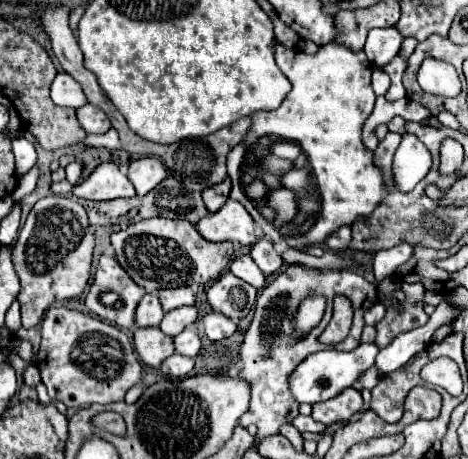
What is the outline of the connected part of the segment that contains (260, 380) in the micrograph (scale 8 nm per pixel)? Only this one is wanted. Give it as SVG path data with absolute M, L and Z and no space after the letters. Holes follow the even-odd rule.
M290 265L268 287L262 289L262 293L258 295L258 301L256 301L256 311L254 311L252 323L250 323L250 327L244 335L244 341L240 345L240 351L238 351L238 359L242 363L240 377L248 381L250 395L252 395L248 411L240 417L240 425L242 427L256 425L258 441L262 441L270 435L278 435L280 427L290 423L298 415L298 403L294 401L294 397L290 397L290 391L288 391L288 375L290 375L290 369L294 369L294 365L298 365L298 361L302 361L306 355L310 355L318 349L324 349L324 345L318 343L318 335L321 335L332 317L332 297L336 293L346 295L354 305L354 323L352 323L350 335L342 343L334 345L334 349L338 349L338 351L352 351L358 347L362 329L364 329L364 301L368 303L368 299L372 297L374 291L376 291L376 285L368 283L362 275L358 275L354 271L320 271L320 269L312 269L312 267L304 267L304 265ZM312 295L320 295L326 299L326 313L324 313L322 321L308 335L294 339L294 335L292 335L294 333L294 315L298 313L300 303Z

